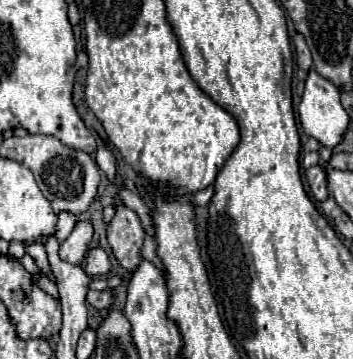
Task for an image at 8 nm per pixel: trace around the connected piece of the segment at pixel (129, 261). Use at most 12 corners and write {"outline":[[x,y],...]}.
{"outline":[[126,205],[116,207],[108,243],[126,271],[142,261],[144,229]]}

